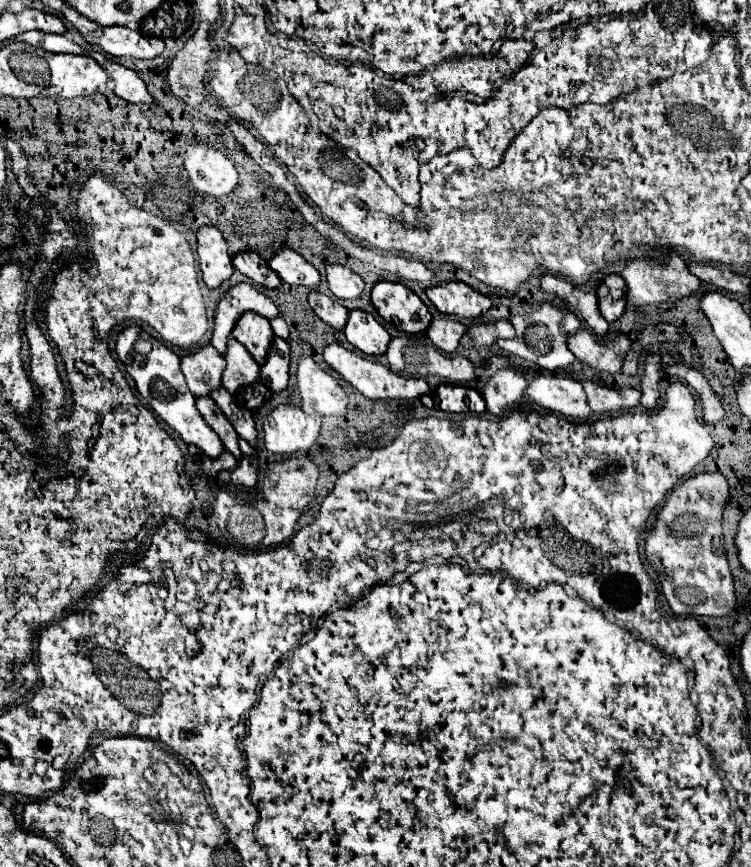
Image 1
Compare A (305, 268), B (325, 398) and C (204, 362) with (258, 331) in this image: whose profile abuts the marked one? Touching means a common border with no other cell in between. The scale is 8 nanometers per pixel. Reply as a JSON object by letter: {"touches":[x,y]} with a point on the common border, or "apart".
{"A":"apart","B":"apart","C":"apart"}

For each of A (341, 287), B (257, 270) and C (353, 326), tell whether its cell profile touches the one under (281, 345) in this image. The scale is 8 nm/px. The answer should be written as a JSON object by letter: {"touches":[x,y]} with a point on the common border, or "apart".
{"A":"apart","B":"apart","C":"apart"}

